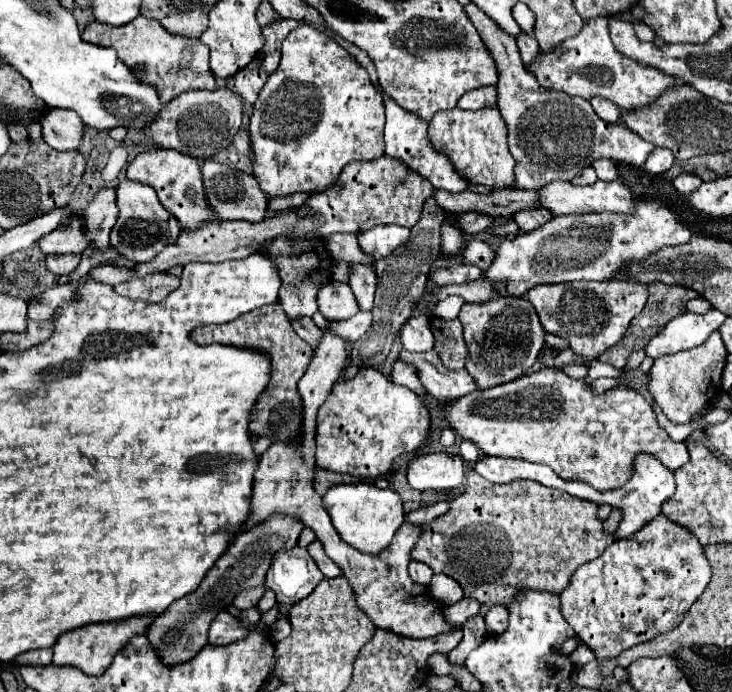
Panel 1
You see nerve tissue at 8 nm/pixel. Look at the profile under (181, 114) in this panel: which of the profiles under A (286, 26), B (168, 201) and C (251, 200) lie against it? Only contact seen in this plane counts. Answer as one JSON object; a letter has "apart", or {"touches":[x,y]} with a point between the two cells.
{"A":{"touches":[236,93]},"B":{"touches":[182,153]},"C":{"touches":[208,159]}}

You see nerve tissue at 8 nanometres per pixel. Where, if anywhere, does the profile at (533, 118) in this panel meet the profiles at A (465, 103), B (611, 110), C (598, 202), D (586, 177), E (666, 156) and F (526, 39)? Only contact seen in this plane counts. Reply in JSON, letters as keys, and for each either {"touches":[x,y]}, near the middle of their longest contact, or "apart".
{"A":{"touches":[497,95]},"B":{"touches":[598,115]},"C":{"touches":[553,181]},"D":{"touches":[581,171]},"E":{"touches":[648,156]},"F":{"touches":[519,52]}}

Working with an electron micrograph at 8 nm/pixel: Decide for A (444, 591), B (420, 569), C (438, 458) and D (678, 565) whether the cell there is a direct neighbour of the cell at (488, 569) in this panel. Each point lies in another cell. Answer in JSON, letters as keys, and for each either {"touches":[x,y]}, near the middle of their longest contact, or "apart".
{"A":{"touches":[452,579]},"B":{"touches":[424,563]},"C":{"touches":[464,478]},"D":{"touches":[585,563]}}

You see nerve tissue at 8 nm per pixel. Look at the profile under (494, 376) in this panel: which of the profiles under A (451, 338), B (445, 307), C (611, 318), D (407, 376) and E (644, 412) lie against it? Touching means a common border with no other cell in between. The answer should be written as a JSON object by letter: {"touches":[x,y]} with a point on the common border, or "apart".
{"A":{"touches":[464,341]},"B":{"touches":[460,310]},"C":{"touches":[536,313]},"D":"apart","E":{"touches":[500,384]}}

